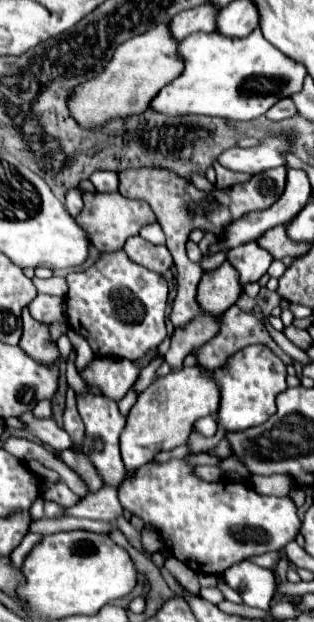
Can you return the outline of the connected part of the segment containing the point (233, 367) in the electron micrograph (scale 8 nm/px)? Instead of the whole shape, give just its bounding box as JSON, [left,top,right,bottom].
[213,344,287,432]

